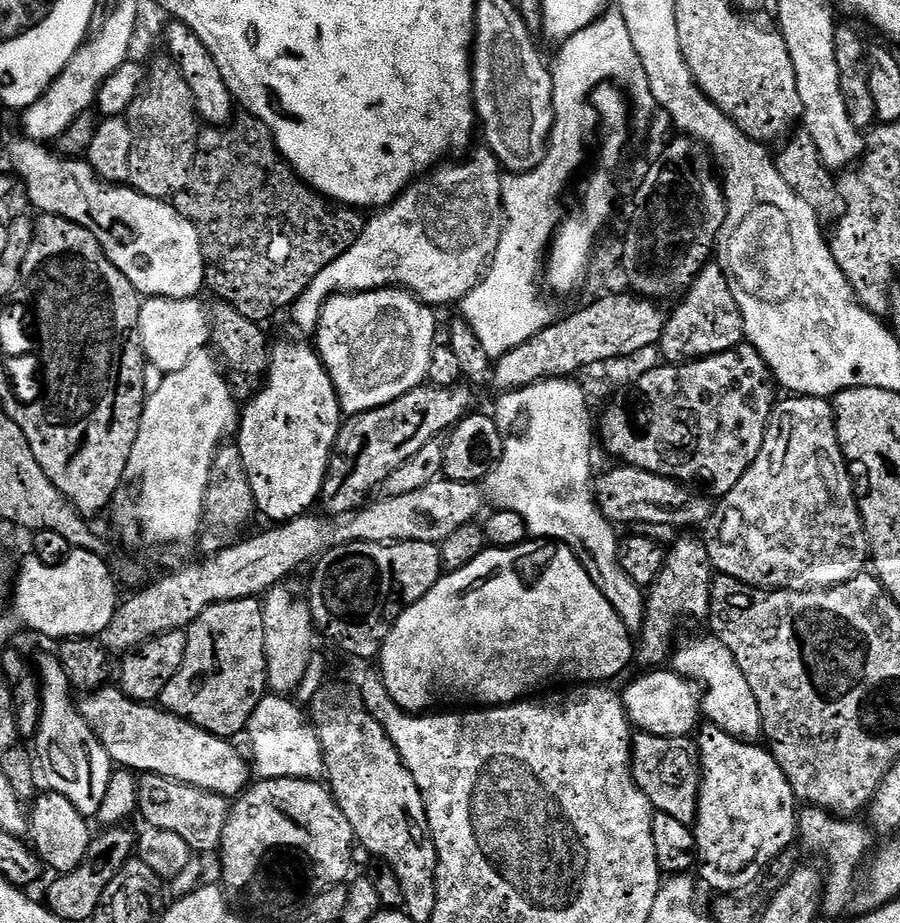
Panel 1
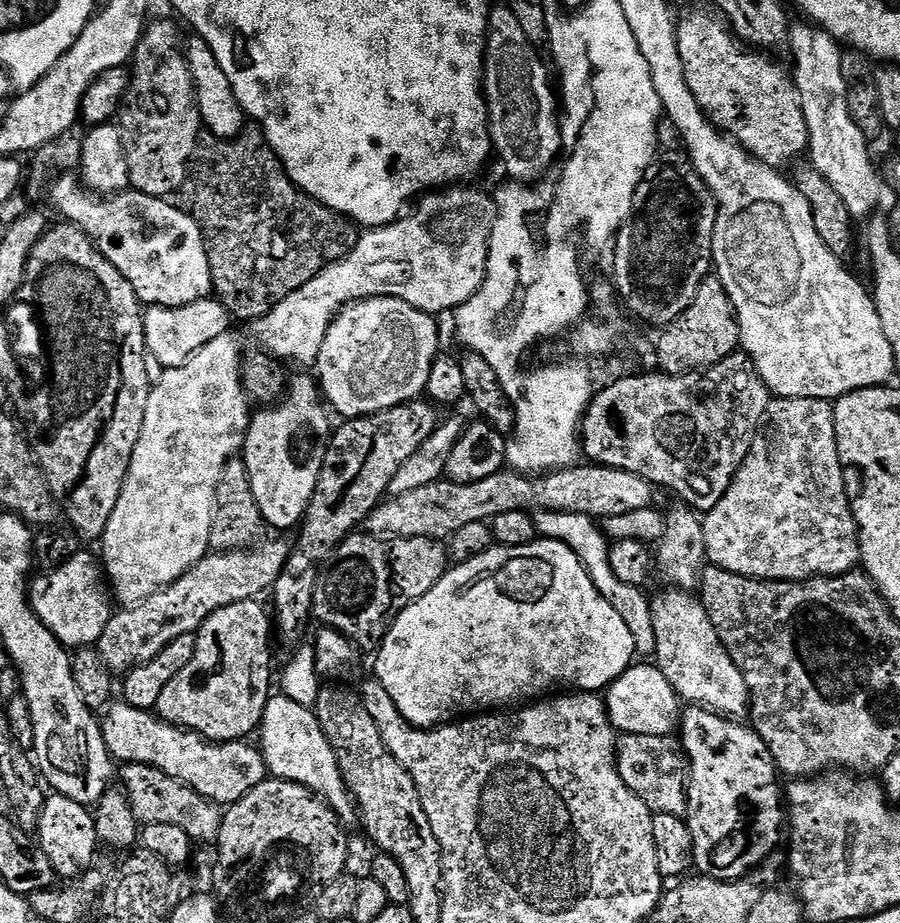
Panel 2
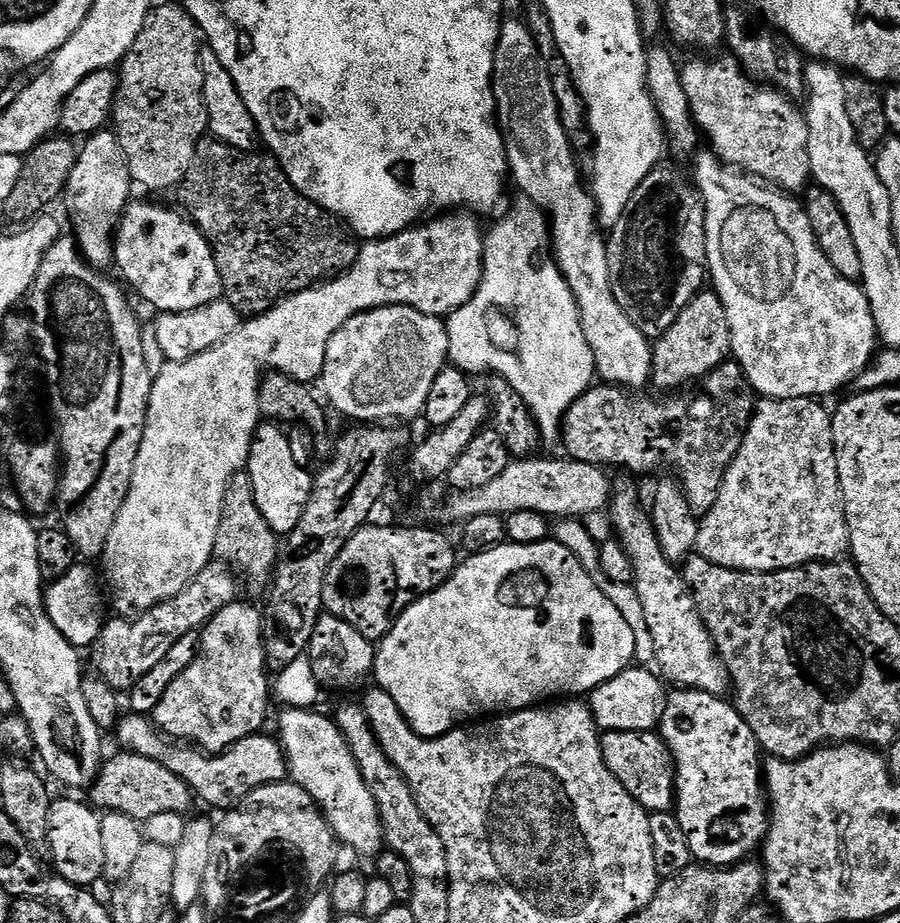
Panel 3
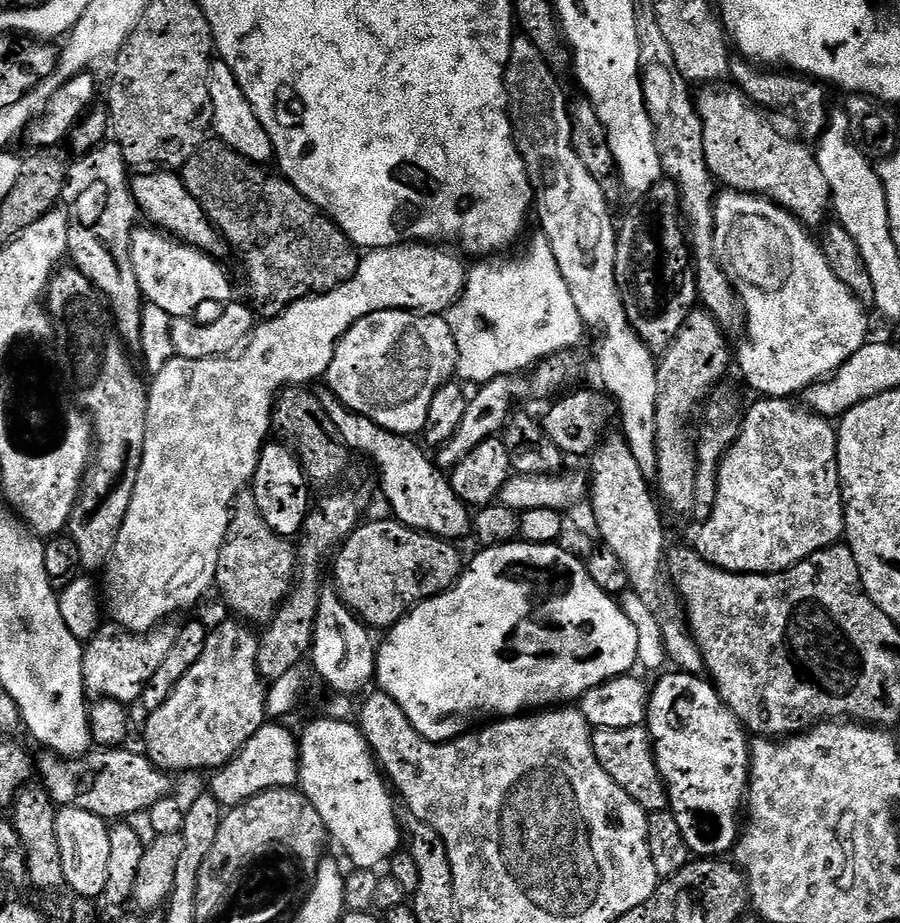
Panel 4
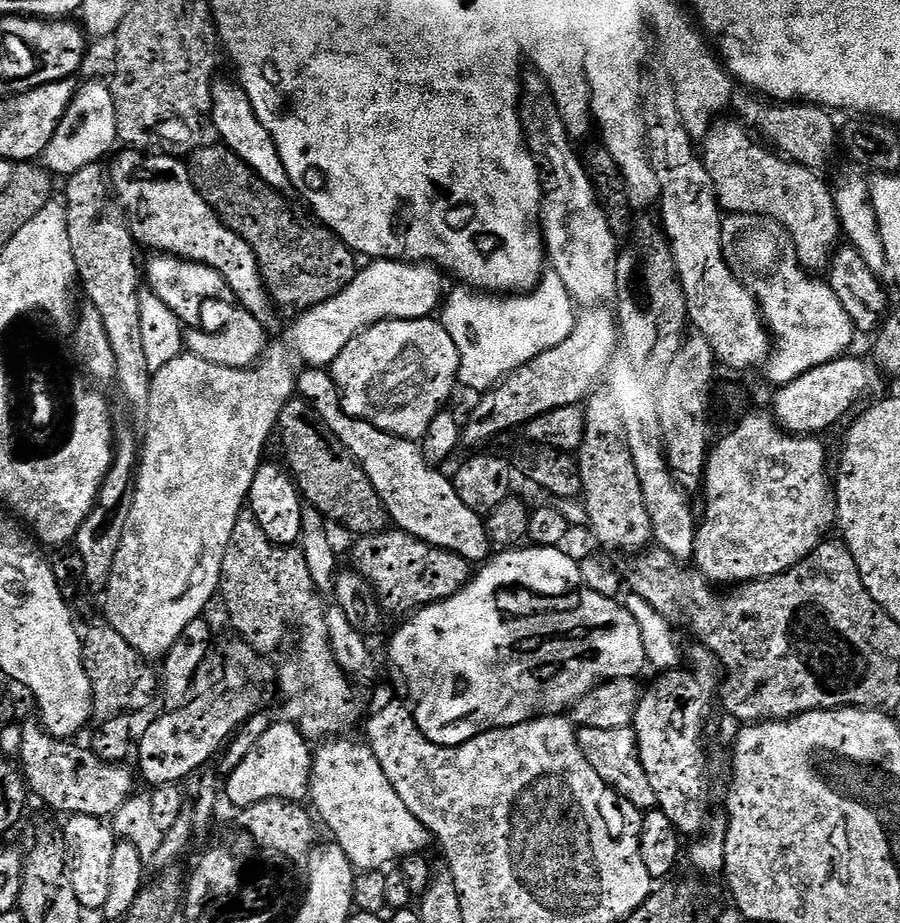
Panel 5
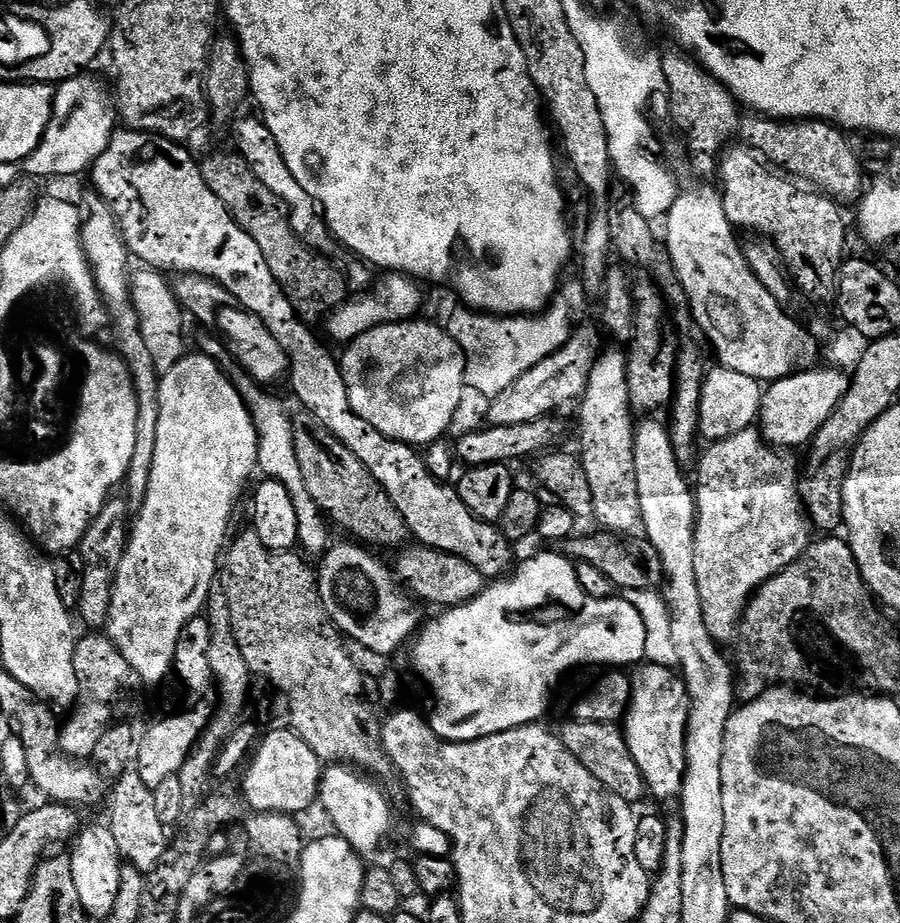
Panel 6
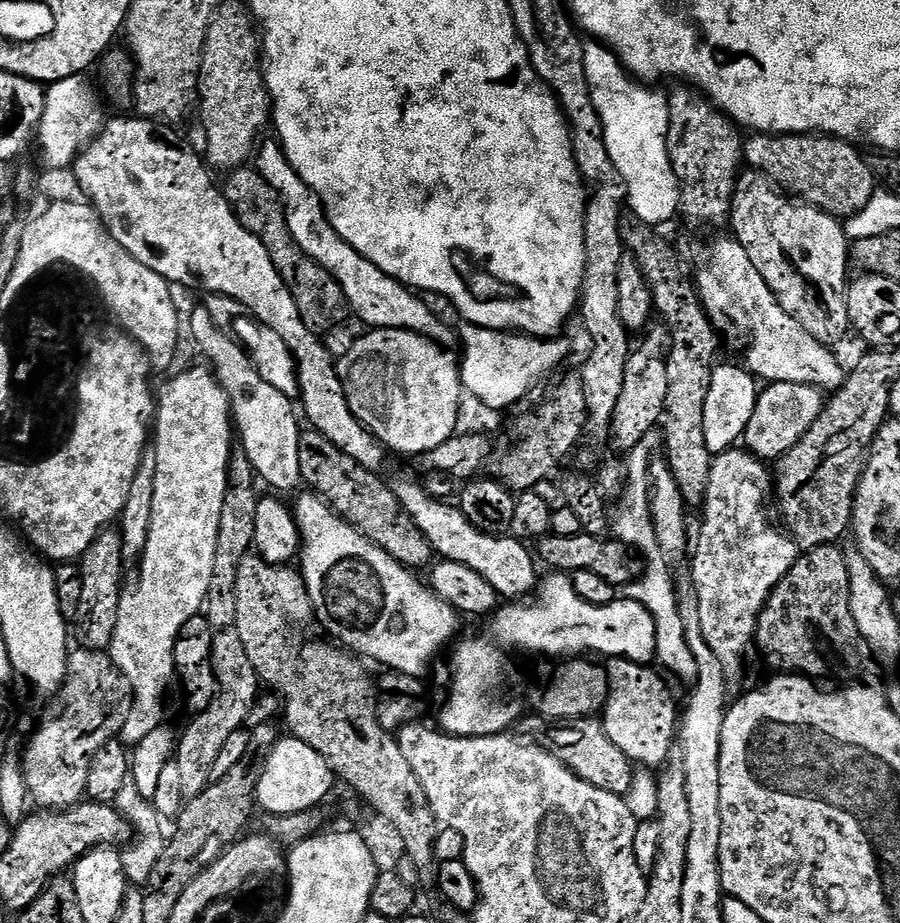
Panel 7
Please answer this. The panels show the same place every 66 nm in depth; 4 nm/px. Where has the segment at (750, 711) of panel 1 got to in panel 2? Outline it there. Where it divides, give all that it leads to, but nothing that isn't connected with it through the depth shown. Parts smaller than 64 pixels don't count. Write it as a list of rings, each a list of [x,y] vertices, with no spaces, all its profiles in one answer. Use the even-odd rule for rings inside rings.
[[[672,594],[676,596],[660,596],[652,600],[652,617],[654,618],[654,642],[656,654],[654,663],[666,682],[674,686],[681,701],[692,706],[709,708],[719,716],[727,716],[729,720],[743,721],[749,715],[752,696],[746,686],[746,678],[742,678],[742,670],[734,666],[734,658],[722,646],[722,638],[718,638],[718,630],[714,630],[714,622],[710,622],[710,614],[706,614],[704,605],[692,594]]]

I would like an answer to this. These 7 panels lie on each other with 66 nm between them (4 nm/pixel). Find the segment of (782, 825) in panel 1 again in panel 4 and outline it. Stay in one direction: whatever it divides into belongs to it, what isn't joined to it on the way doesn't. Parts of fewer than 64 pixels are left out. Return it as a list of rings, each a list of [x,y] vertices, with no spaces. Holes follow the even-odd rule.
[[[668,670],[659,677],[660,680],[651,689],[648,698],[648,715],[646,717],[646,727],[648,737],[652,740],[652,752],[656,756],[656,765],[660,771],[660,776],[664,780],[664,789],[668,791],[667,811],[674,814],[674,822],[678,822],[678,830],[682,830],[682,838],[686,838],[686,846],[689,853],[696,858],[724,858],[735,849],[736,842],[740,838],[742,831],[742,809],[746,804],[746,793],[748,790],[748,765],[750,763],[750,736],[740,719],[737,718],[727,706],[720,701],[720,696],[716,692],[716,685],[711,679],[700,674],[691,672],[681,672],[679,670]]]

